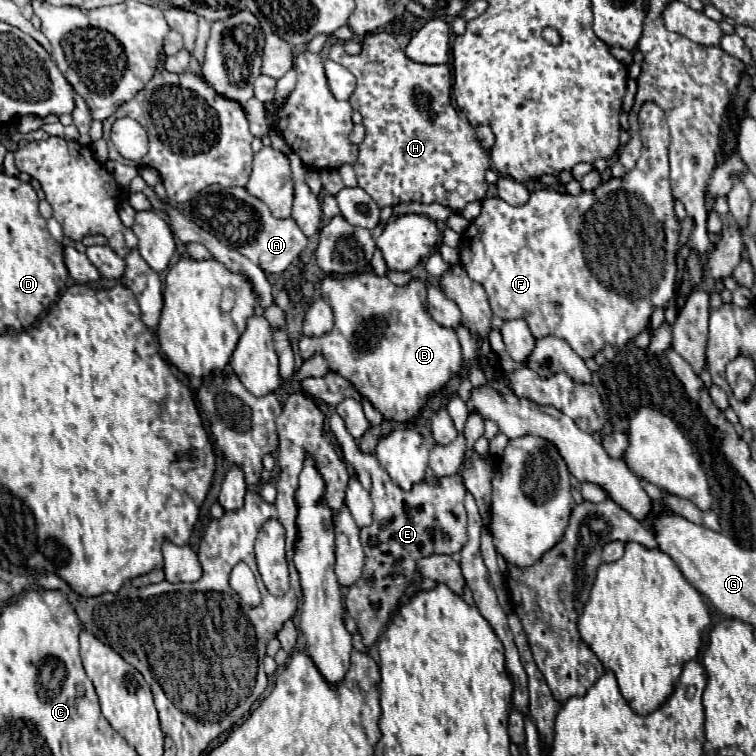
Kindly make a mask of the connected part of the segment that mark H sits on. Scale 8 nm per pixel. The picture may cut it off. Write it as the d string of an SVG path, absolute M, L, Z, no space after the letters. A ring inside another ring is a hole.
M387 32L365 34L359 38L359 42L363 48L355 56L349 56L341 44L331 46L331 60L343 64L357 78L357 88L349 98L349 104L357 104L365 126L365 140L359 144L359 156L353 164L357 184L379 204L379 208L417 200L423 204L439 202L453 210L463 210L469 202L483 200L487 192L485 172L489 168L489 154L477 140L475 128L469 124L469 120L457 114L457 110L451 106L449 68L409 60L399 48L397 40Z

